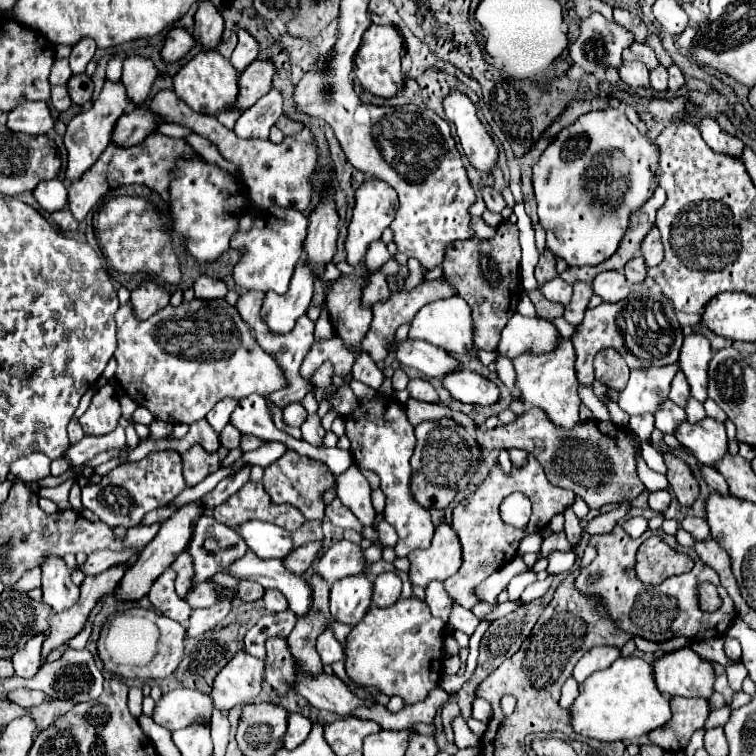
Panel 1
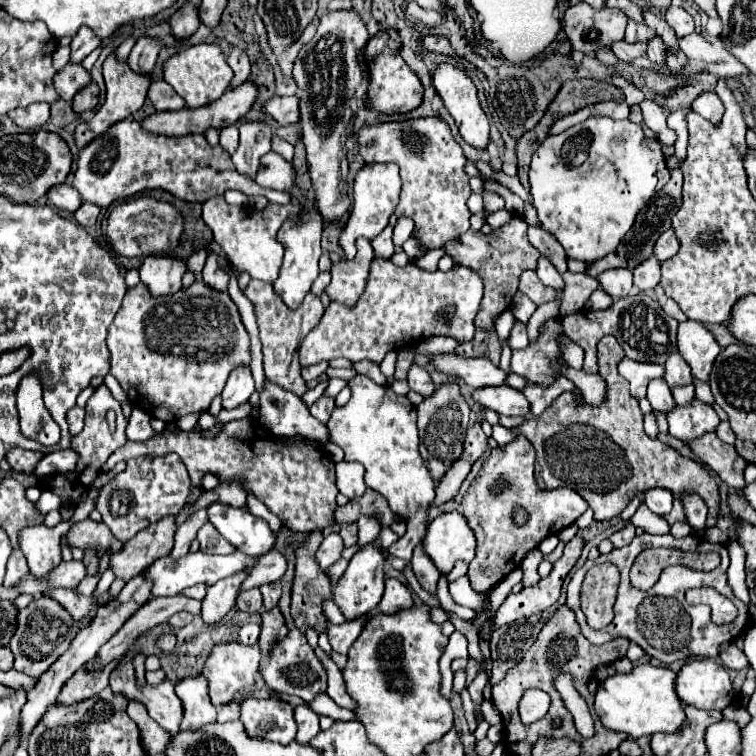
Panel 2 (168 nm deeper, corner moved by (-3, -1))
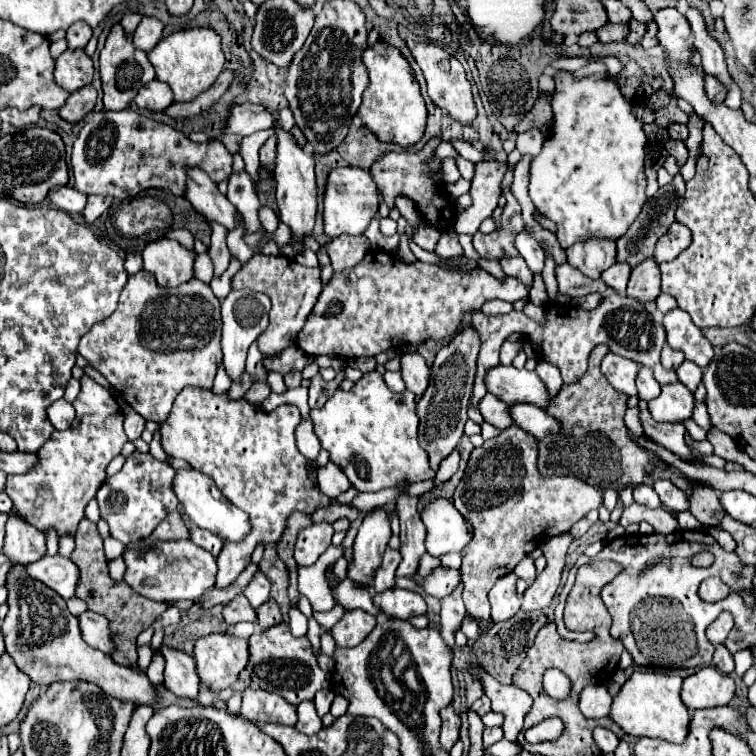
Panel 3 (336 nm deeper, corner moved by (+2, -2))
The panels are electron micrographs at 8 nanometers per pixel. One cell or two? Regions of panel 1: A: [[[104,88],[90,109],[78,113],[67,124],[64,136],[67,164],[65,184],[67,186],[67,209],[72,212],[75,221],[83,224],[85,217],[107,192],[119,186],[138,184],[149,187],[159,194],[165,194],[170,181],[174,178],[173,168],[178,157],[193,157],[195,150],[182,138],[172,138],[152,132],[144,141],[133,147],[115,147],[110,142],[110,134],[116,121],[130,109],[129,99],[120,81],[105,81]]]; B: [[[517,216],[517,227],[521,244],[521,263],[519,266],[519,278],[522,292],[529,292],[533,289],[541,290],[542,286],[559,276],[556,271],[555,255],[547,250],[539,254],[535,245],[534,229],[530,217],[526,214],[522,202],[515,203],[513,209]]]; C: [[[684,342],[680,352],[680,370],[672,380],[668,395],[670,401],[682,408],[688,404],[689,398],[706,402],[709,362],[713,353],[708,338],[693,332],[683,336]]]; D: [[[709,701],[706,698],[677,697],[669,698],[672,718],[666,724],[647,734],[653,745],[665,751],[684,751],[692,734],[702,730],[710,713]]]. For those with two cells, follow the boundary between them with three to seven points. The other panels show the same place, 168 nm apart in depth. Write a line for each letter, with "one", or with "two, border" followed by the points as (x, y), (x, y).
A: two, border (111, 144), (101, 153), (80, 180), (66, 185)
B: two, border (539, 254), (534, 268), (537, 287)
C: two, border (681, 369), (686, 383), (691, 397)
D: one

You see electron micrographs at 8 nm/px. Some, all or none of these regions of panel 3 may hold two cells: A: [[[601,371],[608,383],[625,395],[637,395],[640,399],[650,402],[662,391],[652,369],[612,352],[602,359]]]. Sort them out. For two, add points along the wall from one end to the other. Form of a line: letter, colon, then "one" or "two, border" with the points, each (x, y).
A: two, border (641, 366), (636, 371), (635, 377), (637, 396)

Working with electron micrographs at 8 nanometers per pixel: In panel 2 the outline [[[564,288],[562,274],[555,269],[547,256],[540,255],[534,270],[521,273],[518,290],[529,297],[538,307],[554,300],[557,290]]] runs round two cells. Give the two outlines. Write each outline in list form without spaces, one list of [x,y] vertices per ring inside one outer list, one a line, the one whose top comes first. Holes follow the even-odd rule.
[[[539,256],[536,268],[534,268],[534,270],[544,286],[553,288],[556,291],[564,288],[562,274],[555,269],[555,266],[553,266],[552,262],[549,260],[549,258],[547,258],[547,256]]]
[[[527,269],[521,273],[518,290],[529,297],[536,307],[554,300],[557,296],[557,291],[544,286],[537,277],[535,270],[531,269]]]

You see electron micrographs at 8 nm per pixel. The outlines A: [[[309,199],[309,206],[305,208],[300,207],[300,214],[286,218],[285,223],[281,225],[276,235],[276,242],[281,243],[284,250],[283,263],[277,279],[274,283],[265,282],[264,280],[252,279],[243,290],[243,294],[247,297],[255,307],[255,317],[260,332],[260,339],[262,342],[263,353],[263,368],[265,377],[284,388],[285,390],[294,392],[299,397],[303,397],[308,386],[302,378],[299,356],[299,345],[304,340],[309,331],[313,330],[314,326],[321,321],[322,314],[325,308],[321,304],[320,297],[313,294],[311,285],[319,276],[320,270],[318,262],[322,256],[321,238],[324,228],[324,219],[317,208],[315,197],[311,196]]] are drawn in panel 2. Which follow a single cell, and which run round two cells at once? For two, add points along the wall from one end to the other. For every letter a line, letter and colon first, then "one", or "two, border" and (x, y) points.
A: two, border (274, 283), (273, 288), (275, 292), (291, 308), (297, 307), (309, 290)

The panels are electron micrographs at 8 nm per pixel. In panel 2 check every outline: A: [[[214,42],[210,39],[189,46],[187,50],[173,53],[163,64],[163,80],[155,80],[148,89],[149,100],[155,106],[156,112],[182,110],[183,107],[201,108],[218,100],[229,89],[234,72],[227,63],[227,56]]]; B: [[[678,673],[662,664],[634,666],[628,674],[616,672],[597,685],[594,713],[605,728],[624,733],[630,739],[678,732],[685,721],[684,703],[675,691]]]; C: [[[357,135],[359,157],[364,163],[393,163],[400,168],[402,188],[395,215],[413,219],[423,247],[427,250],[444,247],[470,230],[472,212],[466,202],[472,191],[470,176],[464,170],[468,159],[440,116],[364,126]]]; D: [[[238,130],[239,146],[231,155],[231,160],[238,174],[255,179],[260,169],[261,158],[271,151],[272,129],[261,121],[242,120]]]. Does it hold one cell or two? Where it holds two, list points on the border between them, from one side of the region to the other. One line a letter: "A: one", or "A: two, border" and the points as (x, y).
A: two, border (163, 79), (174, 89), (186, 106)
B: one
C: one
D: one

